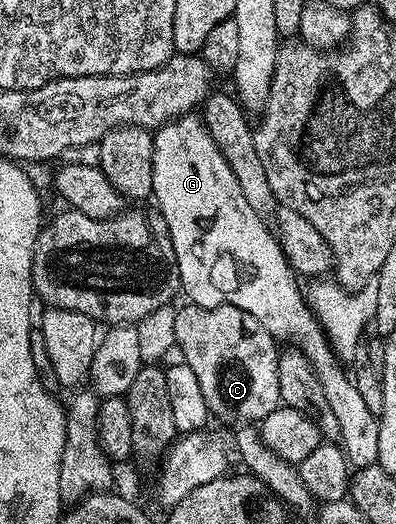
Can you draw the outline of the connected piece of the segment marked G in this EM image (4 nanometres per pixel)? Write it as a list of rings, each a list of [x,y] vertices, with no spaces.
[[[189,113],[155,128],[152,136],[152,193],[156,199],[155,210],[166,221],[170,241],[174,245],[174,257],[180,274],[180,286],[183,294],[188,294],[197,307],[218,307],[221,303],[230,303],[250,313],[272,334],[273,339],[287,341],[309,359],[314,373],[322,383],[323,392],[330,401],[331,411],[335,414],[340,430],[339,442],[344,454],[353,468],[375,467],[378,463],[378,433],[380,420],[372,413],[358,393],[353,377],[342,366],[332,351],[331,345],[320,327],[319,321],[312,314],[305,299],[301,284],[296,284],[298,275],[280,248],[277,236],[270,230],[269,224],[250,209],[242,189],[238,189],[238,177],[226,165],[226,157],[218,149],[214,137],[204,128],[203,118]]]

